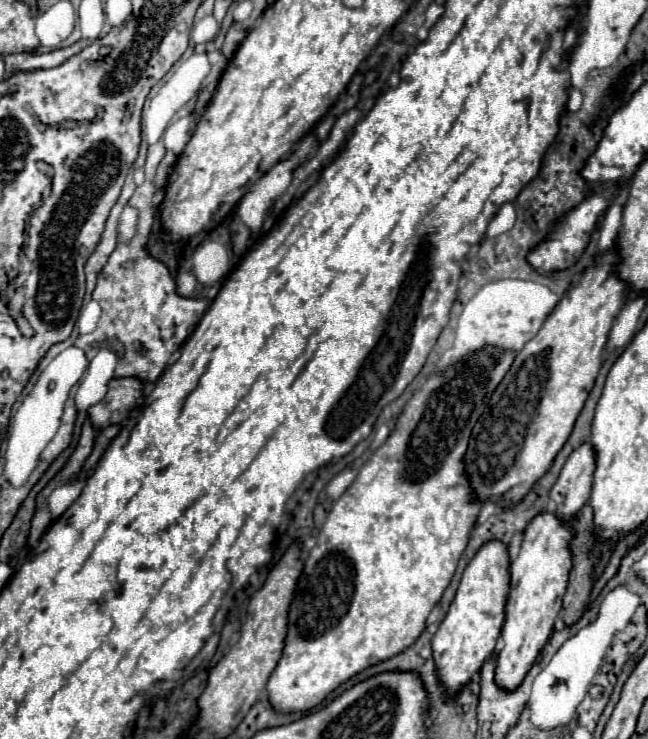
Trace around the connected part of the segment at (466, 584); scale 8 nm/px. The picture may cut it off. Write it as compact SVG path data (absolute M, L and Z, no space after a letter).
M501 540L485 542L475 558L467 564L455 600L449 606L445 620L431 640L437 674L443 680L449 694L461 690L475 672L481 670L483 662L493 654L497 638L505 622L505 606L509 596L509 550Z

